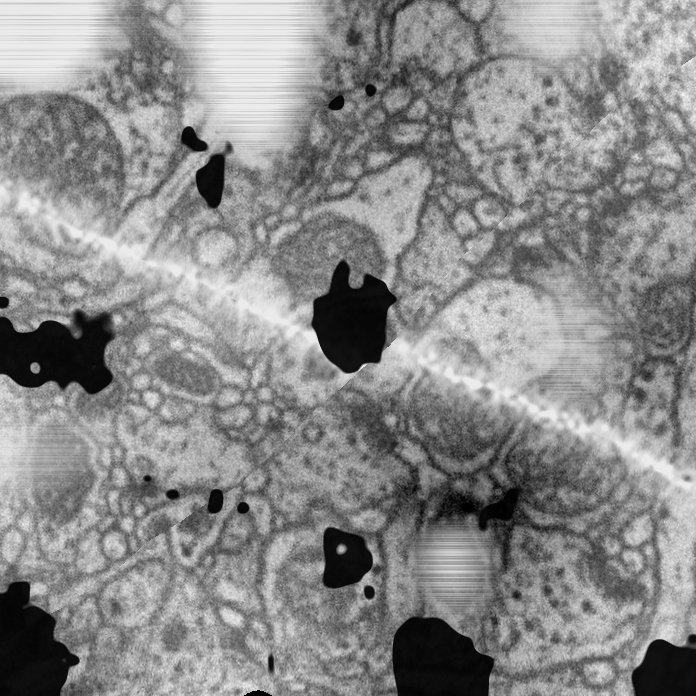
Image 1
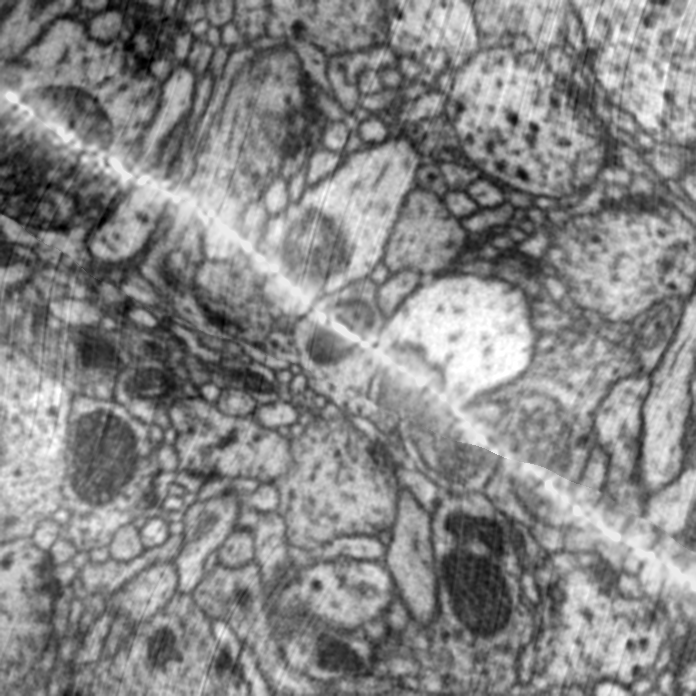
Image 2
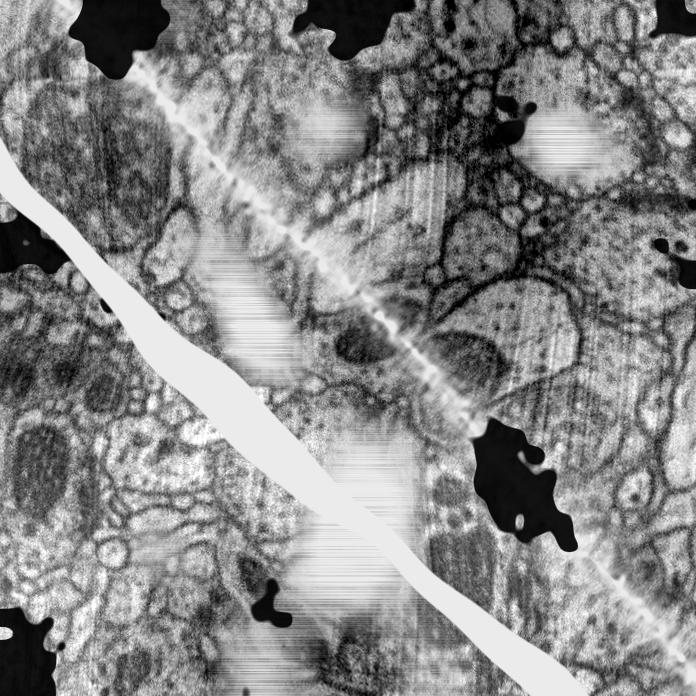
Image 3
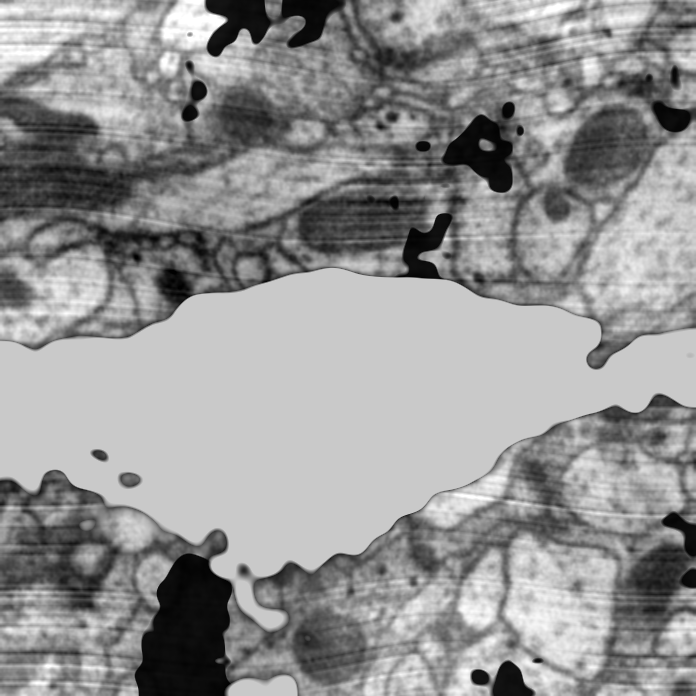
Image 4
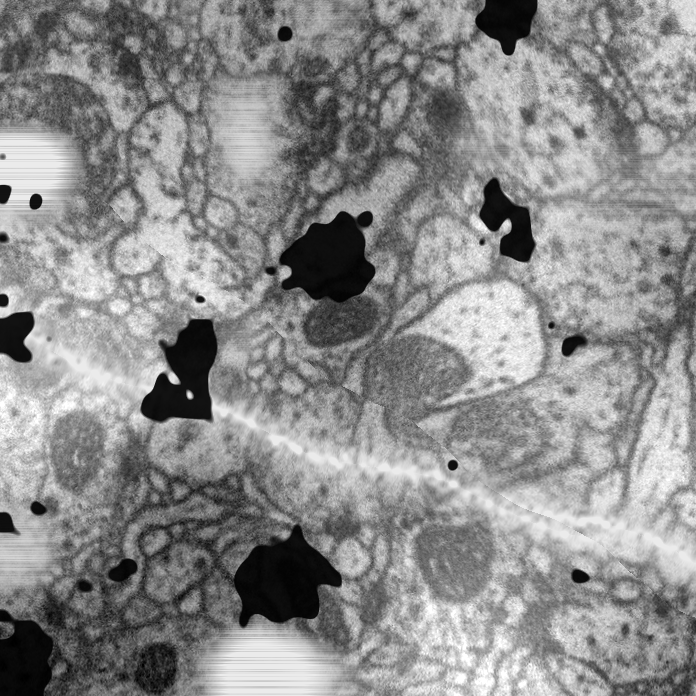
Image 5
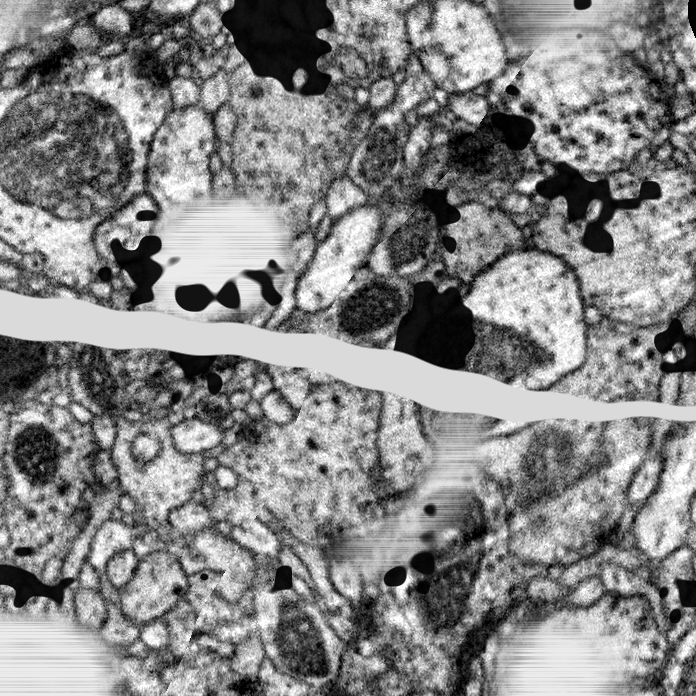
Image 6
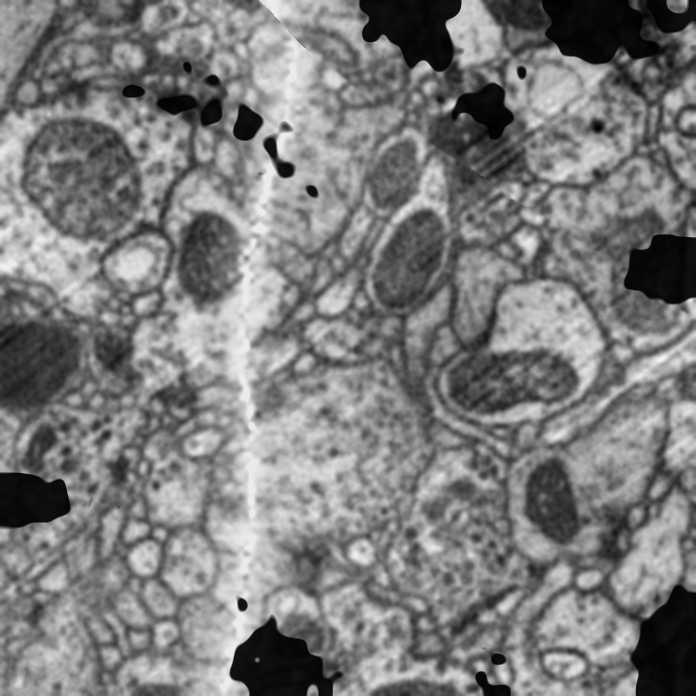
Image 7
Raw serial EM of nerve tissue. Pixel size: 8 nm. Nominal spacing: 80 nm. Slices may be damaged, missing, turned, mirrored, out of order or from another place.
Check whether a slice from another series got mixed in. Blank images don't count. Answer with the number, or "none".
4

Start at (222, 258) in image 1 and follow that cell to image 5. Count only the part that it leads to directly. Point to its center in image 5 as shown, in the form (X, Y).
(220, 214)

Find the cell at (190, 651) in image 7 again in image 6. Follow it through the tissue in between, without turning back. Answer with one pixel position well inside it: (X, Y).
(208, 613)

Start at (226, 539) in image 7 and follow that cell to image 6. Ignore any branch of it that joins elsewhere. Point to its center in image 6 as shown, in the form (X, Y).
(209, 551)

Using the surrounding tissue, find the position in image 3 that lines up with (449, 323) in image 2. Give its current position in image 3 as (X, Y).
(503, 322)

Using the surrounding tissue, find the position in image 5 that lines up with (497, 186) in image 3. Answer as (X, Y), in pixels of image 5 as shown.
(459, 175)

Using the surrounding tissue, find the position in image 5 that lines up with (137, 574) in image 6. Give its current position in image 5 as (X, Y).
(170, 549)

